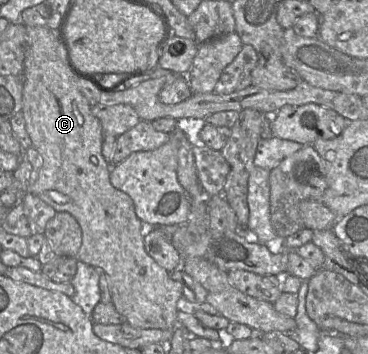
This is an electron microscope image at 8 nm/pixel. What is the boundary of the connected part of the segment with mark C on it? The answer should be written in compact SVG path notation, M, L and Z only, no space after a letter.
M26 26L26 32L22 112L32 146L42 158L37 179L28 186L28 192L50 205L56 212L68 212L77 220L82 230L82 244L75 258L105 271L112 303L132 327L174 330L178 325L177 301L183 295L182 286L146 252L146 225L136 216L132 199L112 186L109 179L110 165L102 156L103 131L100 121L92 114L91 106L76 87L76 78L65 64L63 48L54 30Z

